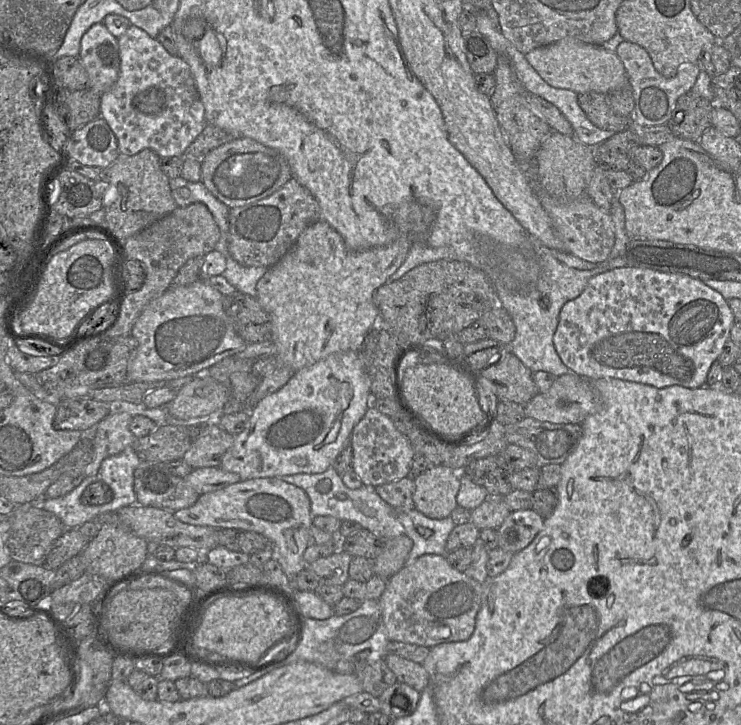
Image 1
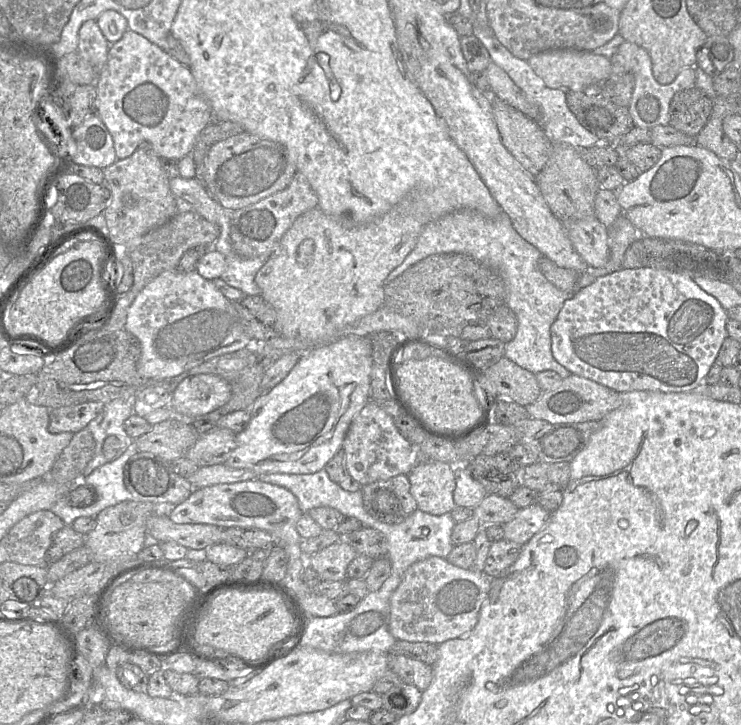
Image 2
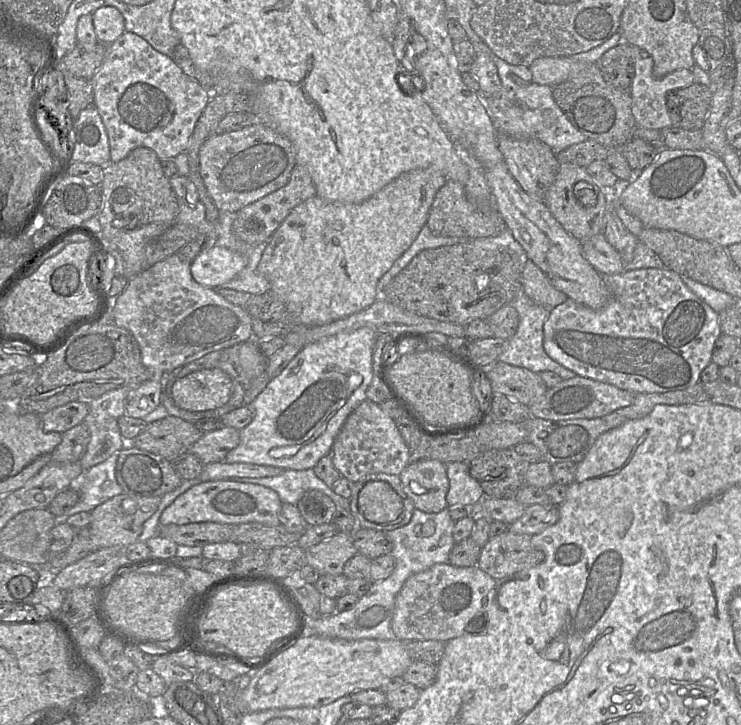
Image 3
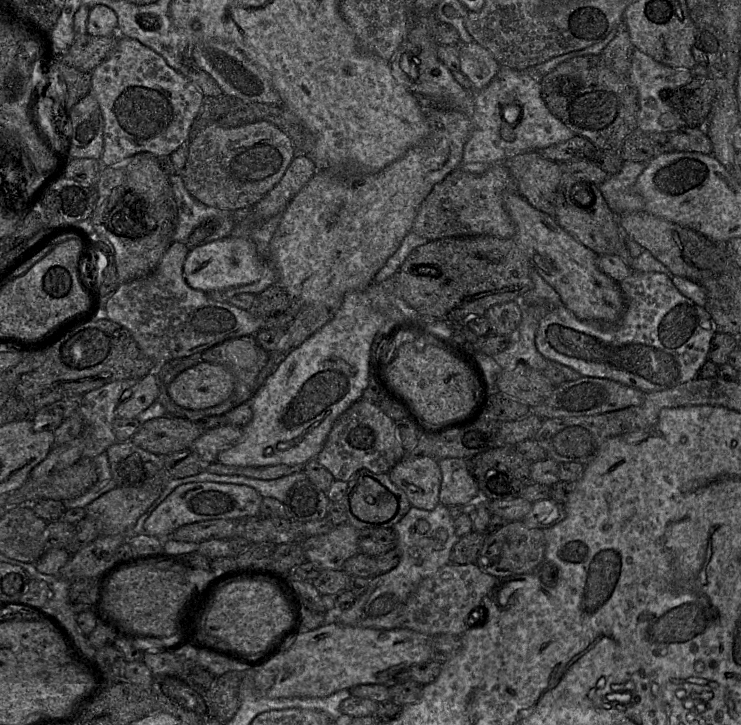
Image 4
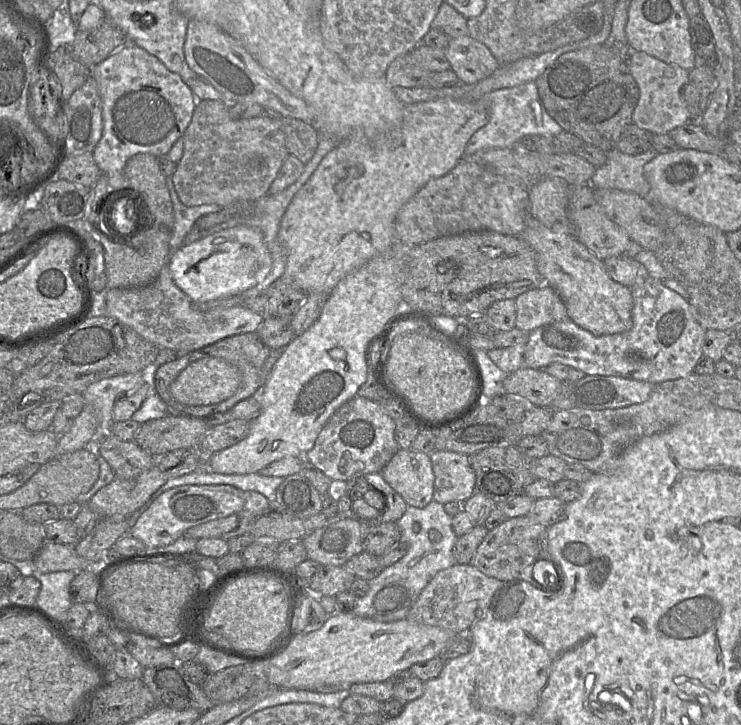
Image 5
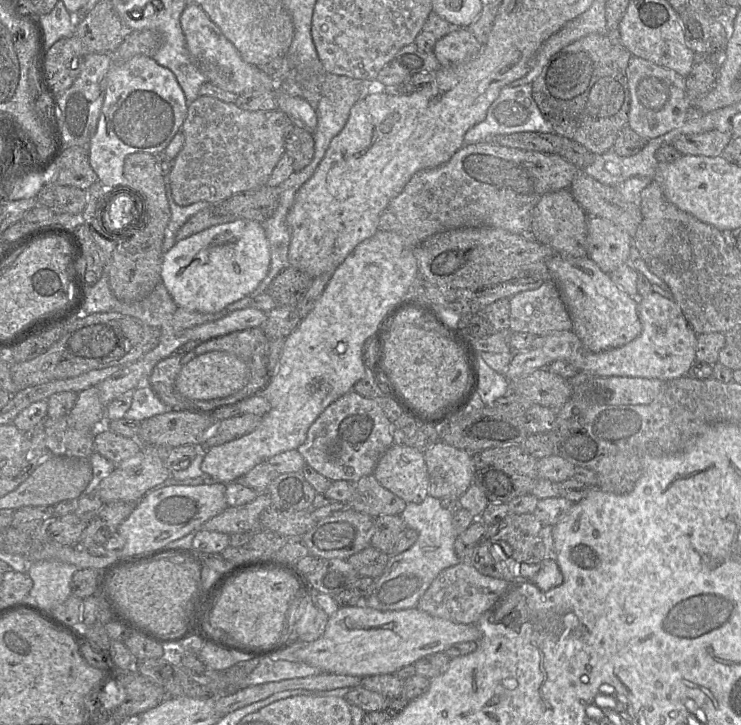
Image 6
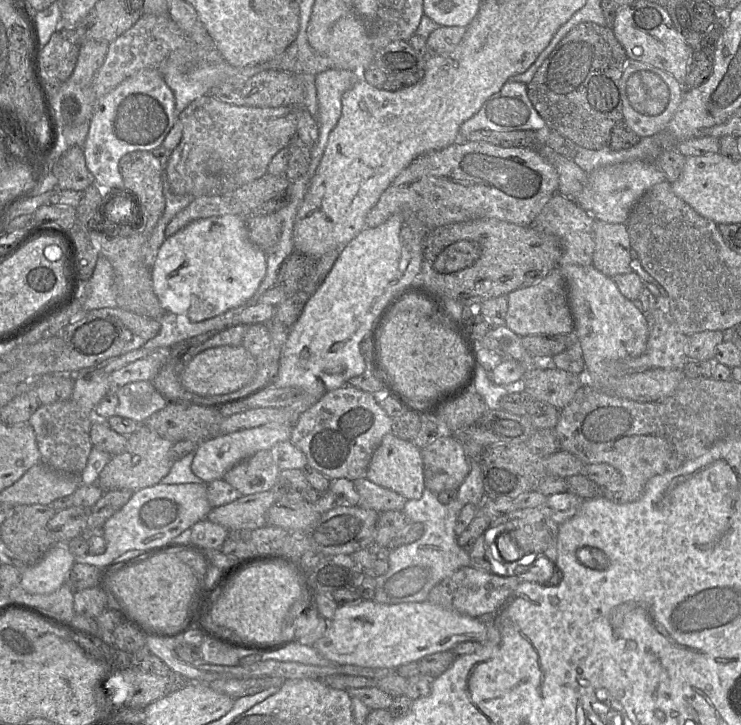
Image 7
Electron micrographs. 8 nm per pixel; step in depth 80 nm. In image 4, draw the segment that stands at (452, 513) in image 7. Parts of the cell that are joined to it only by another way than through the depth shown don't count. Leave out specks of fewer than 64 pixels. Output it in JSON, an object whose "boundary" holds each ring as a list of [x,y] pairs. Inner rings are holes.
{"boundary":[[[441,503],[433,510],[411,507],[392,529],[396,535],[396,547],[400,550],[398,565],[386,573],[371,578],[366,591],[357,597],[349,609],[334,613],[331,618],[337,623],[384,630],[400,627],[401,613],[409,595],[423,579],[450,563],[450,553],[459,539],[455,533],[454,519],[450,516],[447,506]],[[418,520],[426,520],[429,523],[430,529],[426,533],[416,531],[415,524]]]}

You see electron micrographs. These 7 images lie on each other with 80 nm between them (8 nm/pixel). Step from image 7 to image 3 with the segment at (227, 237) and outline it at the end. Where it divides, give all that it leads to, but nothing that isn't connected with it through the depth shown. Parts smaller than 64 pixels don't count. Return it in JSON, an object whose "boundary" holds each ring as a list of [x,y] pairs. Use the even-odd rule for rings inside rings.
{"boundary":[[[221,246],[202,251],[191,263],[194,281],[207,288],[217,288],[234,279],[246,266],[246,258]]]}

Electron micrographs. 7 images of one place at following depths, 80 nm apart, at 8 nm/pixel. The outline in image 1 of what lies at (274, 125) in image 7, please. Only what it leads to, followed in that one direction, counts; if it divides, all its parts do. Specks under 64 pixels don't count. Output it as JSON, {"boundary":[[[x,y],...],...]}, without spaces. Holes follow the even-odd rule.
{"boundary":[[[241,137],[209,151],[201,160],[201,182],[230,209],[270,196],[293,176],[287,159],[277,150]]]}

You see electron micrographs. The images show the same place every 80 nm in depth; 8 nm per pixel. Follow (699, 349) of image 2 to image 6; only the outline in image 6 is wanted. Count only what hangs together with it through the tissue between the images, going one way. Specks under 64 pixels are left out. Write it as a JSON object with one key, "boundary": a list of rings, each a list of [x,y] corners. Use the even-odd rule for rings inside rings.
{"boundary":[[[652,292],[638,299],[638,314],[642,324],[641,334],[624,346],[600,353],[587,350],[573,331],[538,336],[530,349],[514,352],[505,377],[509,381],[517,381],[536,370],[547,368],[557,360],[569,362],[579,372],[587,373],[590,377],[639,377],[672,381],[685,376],[696,361],[698,335],[688,324],[677,303]]]}

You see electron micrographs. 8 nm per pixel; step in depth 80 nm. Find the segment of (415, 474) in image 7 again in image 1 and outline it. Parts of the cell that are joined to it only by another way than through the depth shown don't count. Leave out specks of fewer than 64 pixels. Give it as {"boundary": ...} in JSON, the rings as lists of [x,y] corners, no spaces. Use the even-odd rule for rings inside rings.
{"boundary":[[[434,465],[415,477],[414,484],[412,499],[415,509],[426,517],[444,519],[457,507],[459,471],[444,465]]]}

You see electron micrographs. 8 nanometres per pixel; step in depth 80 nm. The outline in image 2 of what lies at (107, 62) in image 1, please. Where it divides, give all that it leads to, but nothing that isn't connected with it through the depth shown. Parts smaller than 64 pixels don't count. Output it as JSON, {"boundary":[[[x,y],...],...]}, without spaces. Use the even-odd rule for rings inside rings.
{"boundary":[[[96,20],[85,21],[79,29],[77,51],[99,72],[107,62],[110,43],[104,37]]]}

